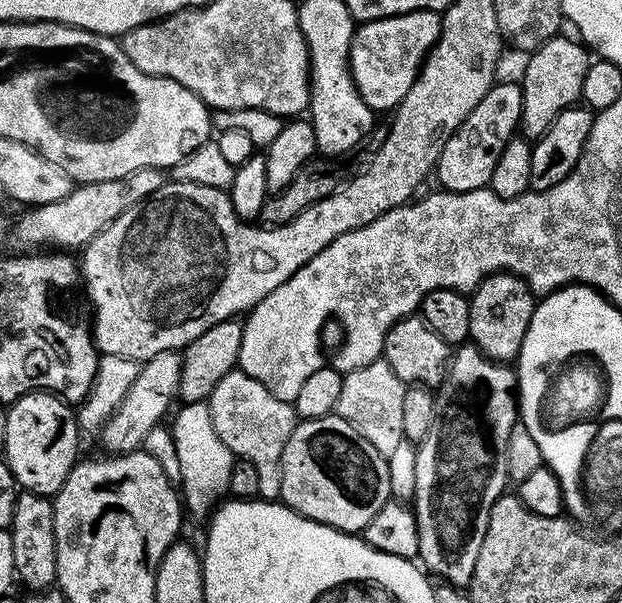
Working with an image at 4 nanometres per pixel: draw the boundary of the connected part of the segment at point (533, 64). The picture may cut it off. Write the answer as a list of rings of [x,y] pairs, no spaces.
[[[566,34],[551,37],[526,57],[527,65],[523,68],[523,80],[521,79],[523,90],[521,132],[526,139],[532,142],[538,140],[545,134],[545,130],[549,130],[549,126],[553,126],[553,118],[557,118],[561,110],[572,107],[582,97],[585,70],[589,70],[592,59],[592,53],[578,39],[570,40]]]

